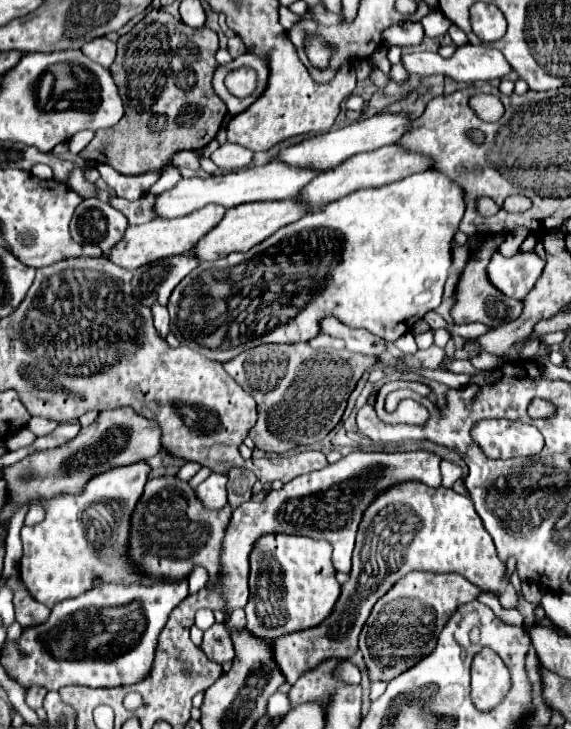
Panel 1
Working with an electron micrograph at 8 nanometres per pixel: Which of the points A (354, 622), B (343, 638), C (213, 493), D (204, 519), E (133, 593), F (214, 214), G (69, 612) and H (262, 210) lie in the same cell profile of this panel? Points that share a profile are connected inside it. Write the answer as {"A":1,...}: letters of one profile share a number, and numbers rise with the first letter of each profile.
{"A":1,"B":1,"C":2,"D":3,"E":4,"F":5,"G":4,"H":6}

